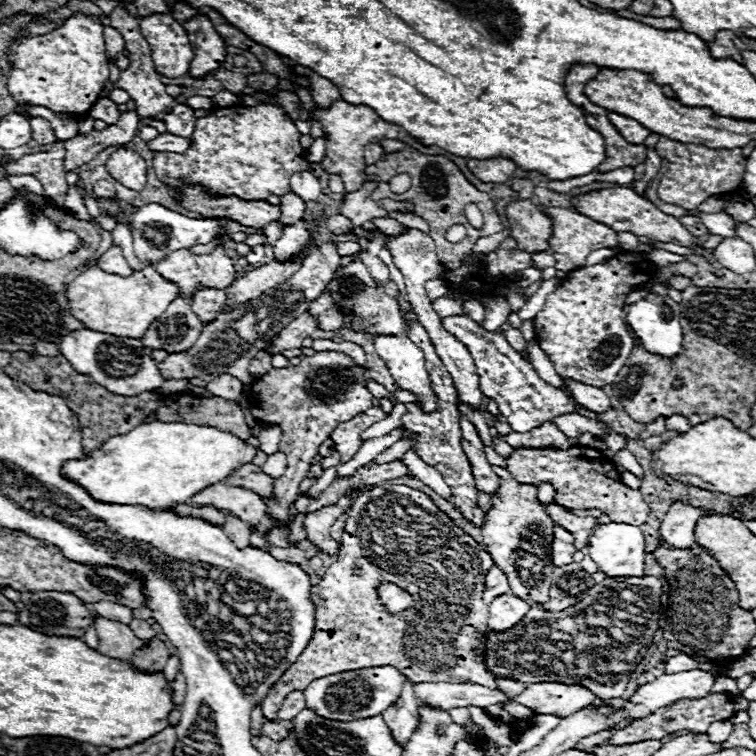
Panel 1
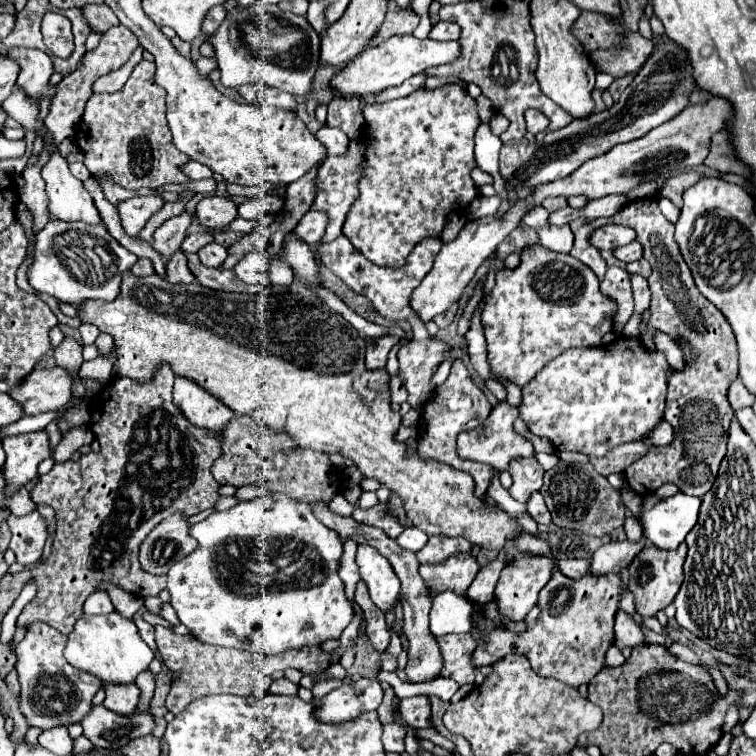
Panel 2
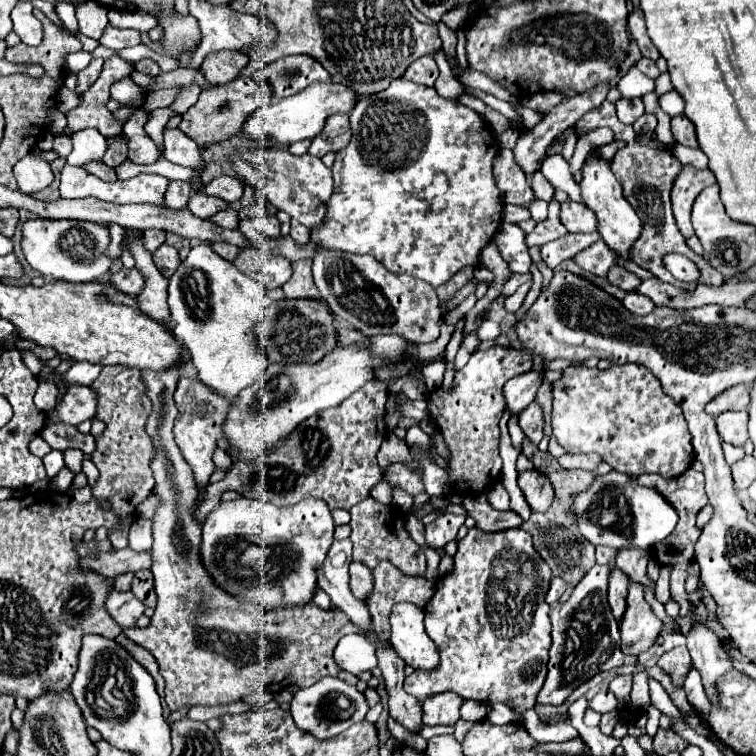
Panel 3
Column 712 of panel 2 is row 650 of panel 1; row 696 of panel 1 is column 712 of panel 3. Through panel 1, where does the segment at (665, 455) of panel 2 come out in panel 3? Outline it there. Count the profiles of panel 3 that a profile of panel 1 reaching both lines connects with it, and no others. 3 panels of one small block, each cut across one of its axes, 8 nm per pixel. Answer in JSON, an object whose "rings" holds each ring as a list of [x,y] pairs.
{"rings":[[[602,102],[598,108],[586,112],[578,122],[576,122],[576,130],[578,130],[578,136],[584,136],[586,132],[590,130],[596,130],[600,126],[608,126],[612,132],[614,132],[614,140],[624,140],[626,146],[620,148],[616,152],[616,156],[610,160],[610,170],[614,172],[616,180],[620,182],[622,186],[622,194],[624,198],[634,206],[634,210],[638,212],[638,216],[642,216],[642,222],[644,222],[644,228],[646,232],[642,232],[642,240],[638,240],[638,244],[634,246],[634,262],[652,272],[658,280],[662,282],[670,282],[670,284],[678,284],[680,288],[692,288],[692,284],[686,284],[686,282],[680,282],[676,280],[662,264],[662,256],[664,252],[678,252],[678,254],[684,254],[688,256],[690,260],[696,262],[698,270],[700,270],[700,280],[702,284],[722,284],[722,274],[712,268],[710,262],[706,262],[704,258],[696,256],[688,246],[686,246],[686,240],[680,236],[680,230],[676,226],[676,220],[672,216],[672,208],[670,208],[670,190],[674,186],[674,180],[676,176],[680,174],[682,170],[682,164],[678,162],[678,158],[670,152],[670,148],[650,148],[650,146],[644,146],[638,142],[638,136],[634,132],[634,128],[630,124],[622,124],[618,122],[618,116],[616,116],[616,108],[612,102]]]}

